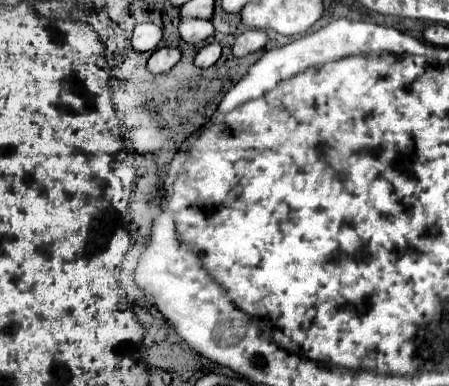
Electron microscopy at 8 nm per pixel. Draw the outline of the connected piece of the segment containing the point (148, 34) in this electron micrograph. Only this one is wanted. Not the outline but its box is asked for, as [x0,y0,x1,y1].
[132,22,162,52]

